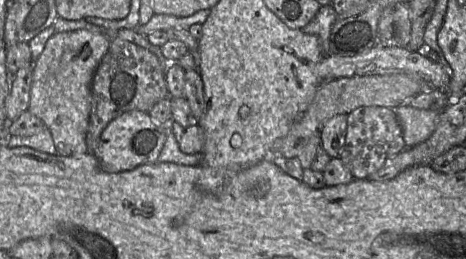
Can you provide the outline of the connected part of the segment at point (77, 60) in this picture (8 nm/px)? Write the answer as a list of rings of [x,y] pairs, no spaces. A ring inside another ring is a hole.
[[[59,32],[47,40],[44,50],[33,63],[28,111],[50,130],[58,155],[74,156],[88,152],[86,134],[92,109],[92,80],[110,41],[100,32]]]

